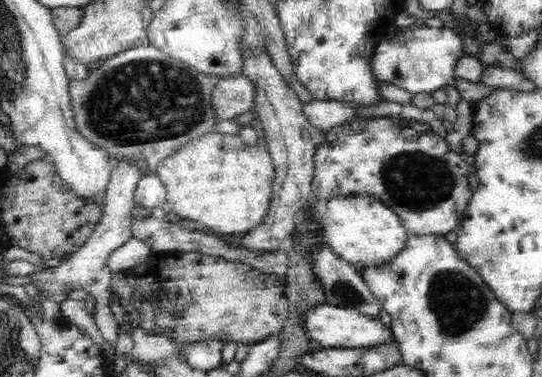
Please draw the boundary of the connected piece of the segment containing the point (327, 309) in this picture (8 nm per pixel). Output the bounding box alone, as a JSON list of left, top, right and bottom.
[303,303,394,348]

